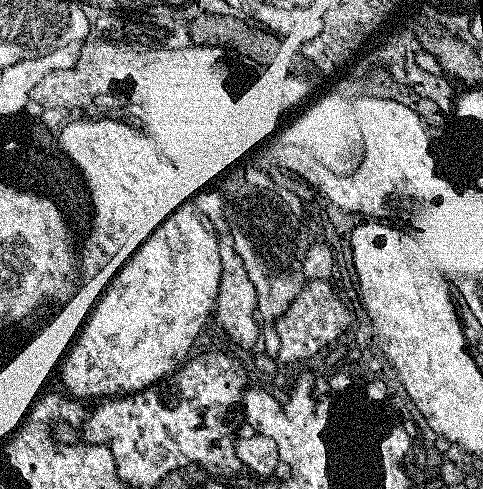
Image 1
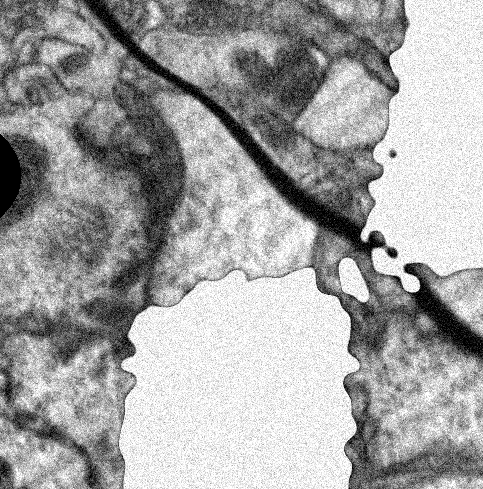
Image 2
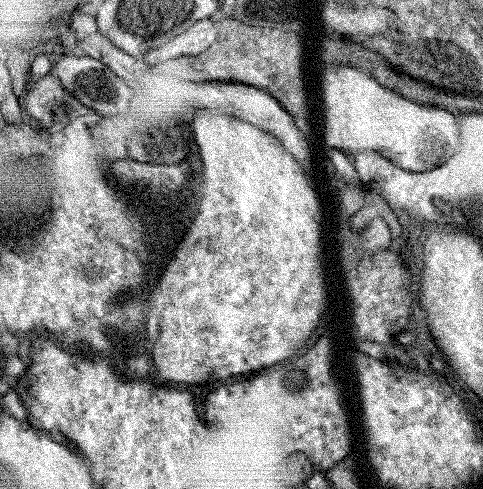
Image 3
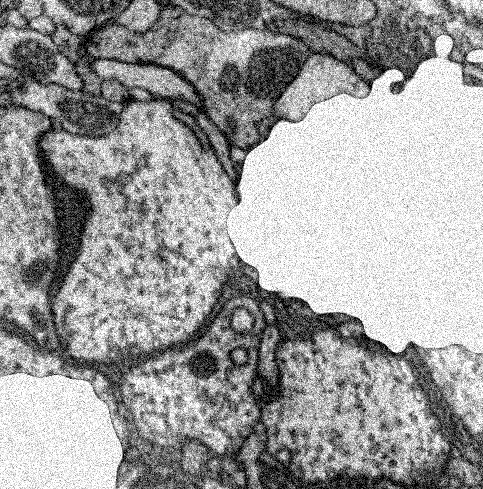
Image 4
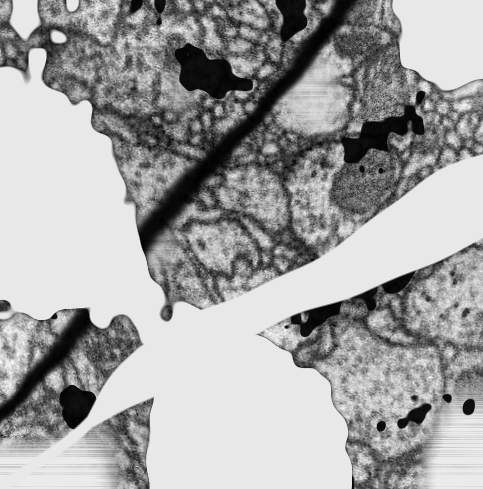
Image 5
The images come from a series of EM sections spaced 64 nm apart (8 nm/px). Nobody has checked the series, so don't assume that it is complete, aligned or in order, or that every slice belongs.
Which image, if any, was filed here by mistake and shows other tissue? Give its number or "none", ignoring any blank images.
5

